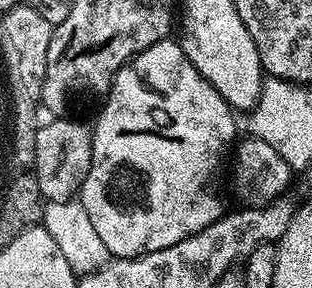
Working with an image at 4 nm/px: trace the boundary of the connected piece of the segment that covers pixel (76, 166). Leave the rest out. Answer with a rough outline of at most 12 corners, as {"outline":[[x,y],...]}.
{"outline":[[49,119],[31,169],[46,202],[72,201],[91,171],[93,130]]}

